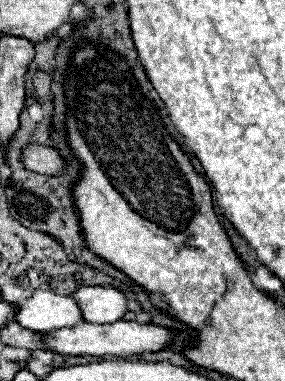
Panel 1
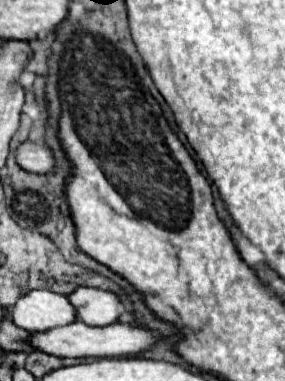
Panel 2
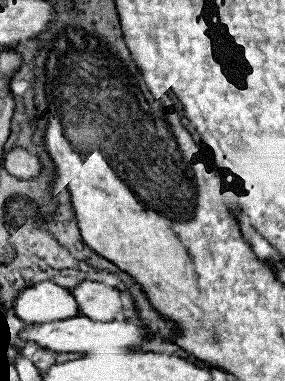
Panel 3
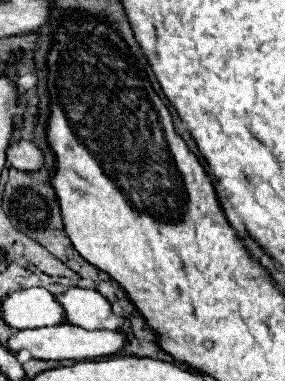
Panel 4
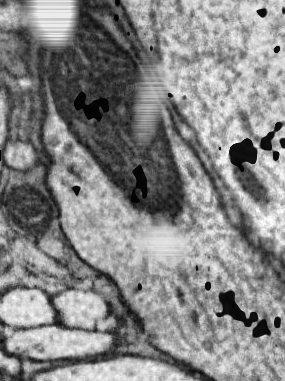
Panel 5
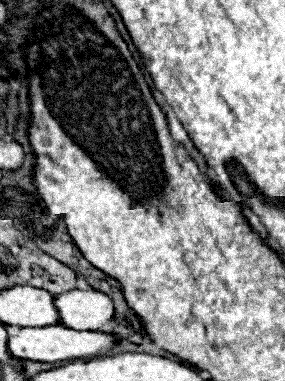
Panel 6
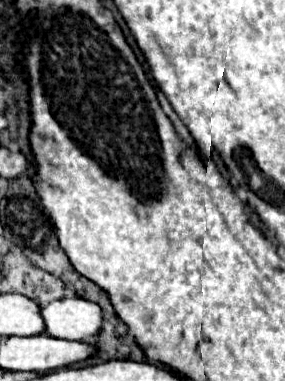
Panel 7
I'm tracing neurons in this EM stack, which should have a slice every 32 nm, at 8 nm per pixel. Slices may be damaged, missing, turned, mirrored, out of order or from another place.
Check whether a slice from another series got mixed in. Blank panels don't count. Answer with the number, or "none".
none

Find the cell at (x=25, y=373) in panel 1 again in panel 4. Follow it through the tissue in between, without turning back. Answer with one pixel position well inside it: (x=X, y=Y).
(x=9, y=364)

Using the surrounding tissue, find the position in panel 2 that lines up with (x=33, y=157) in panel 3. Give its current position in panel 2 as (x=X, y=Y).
(x=40, y=150)

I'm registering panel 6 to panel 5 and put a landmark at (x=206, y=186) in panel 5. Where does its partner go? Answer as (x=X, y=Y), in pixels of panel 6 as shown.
(x=198, y=186)

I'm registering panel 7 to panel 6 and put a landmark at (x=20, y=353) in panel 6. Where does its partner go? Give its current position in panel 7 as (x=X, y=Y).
(x=11, y=362)

